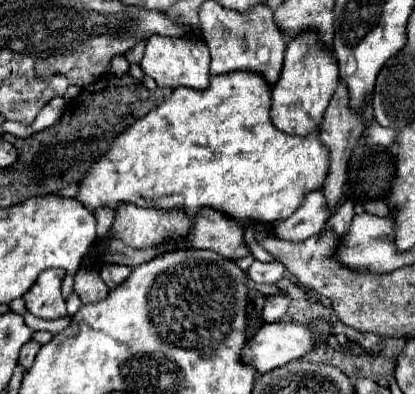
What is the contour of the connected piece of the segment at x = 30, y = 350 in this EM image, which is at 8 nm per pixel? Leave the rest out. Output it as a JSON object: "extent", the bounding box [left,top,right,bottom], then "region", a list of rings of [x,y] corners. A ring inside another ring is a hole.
{"extent":[19,340,41,370],"region":[[[27,340],[25,344],[23,344],[23,348],[21,348],[21,356],[19,356],[19,364],[27,370],[31,364],[33,364],[33,358],[37,356],[37,352],[39,352],[39,348],[41,348],[41,344],[37,342],[37,340]]]}

